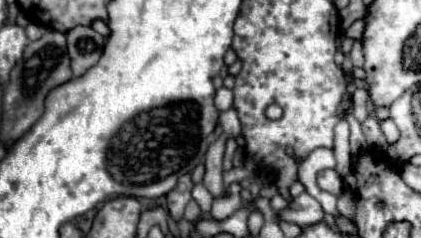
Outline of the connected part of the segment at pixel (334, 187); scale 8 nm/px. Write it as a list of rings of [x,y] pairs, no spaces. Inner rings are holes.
[[[325,169],[325,171],[321,171],[321,173],[317,175],[317,183],[319,183],[319,187],[321,187],[323,191],[333,193],[335,197],[343,195],[343,191],[345,191],[343,179],[341,179],[341,175],[339,175],[335,169]]]

